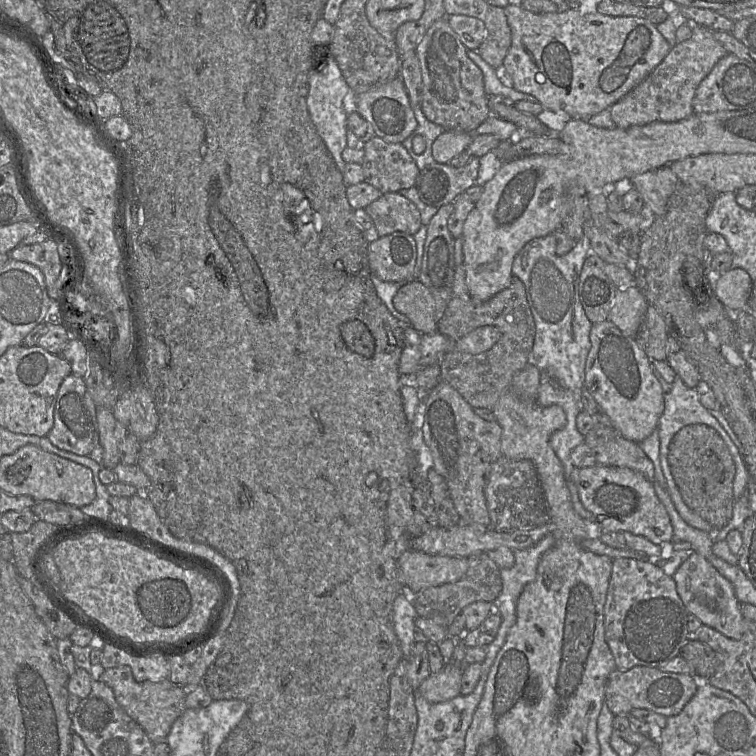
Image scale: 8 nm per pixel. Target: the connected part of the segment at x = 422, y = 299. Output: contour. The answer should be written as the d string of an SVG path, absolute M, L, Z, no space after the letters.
M411 281L398 289L392 300L394 308L405 315L421 335L437 331L435 301L429 289L420 281Z

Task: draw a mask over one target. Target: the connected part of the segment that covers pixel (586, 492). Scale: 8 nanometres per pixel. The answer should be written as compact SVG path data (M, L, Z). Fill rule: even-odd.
M595 465L574 469L571 480L576 484L583 506L595 517L601 532L630 532L659 545L672 542L670 517L656 495L653 483L628 468Z

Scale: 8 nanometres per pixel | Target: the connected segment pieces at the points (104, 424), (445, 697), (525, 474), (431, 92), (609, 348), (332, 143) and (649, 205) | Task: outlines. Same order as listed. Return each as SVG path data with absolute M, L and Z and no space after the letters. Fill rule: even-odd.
M97 407L96 421L99 444L103 449L102 468L113 470L120 464L119 444L129 432L115 419L112 409Z
M446 664L440 672L431 674L425 681L423 681L418 691L421 696L430 703L441 703L449 701L461 695L463 672L464 669L462 668Z
M503 455L492 465L485 486L490 528L496 531L514 531L549 524L548 506L535 466L529 460L511 460Z
M445 19L437 20L425 33L424 37L416 48L416 54L418 56L421 72L422 72L422 110L428 120L442 126L445 131L461 131L466 133L473 133L489 116L490 116L490 102L489 96L485 93L483 74L476 64L474 64L467 56L468 49L462 44L458 35L451 28Z
M609 319L593 324L590 331L591 348L585 364L584 386L609 417L612 427L624 438L641 443L657 429L664 411L664 393L656 377L652 360L639 347L635 338L626 336Z
M329 56L311 72L309 77L309 92L307 107L313 124L331 152L336 165L341 173L345 169L342 158L343 151L347 148L348 114L354 110L351 103L351 89L346 83L335 59Z
M669 165L633 176L629 183L643 197L646 211L653 216L662 216L669 197L680 183Z

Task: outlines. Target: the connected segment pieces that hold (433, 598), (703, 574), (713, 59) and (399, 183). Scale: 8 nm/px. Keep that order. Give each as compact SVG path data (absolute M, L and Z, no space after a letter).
M477 553L467 557L468 570L465 576L455 583L426 588L412 595L412 602L421 618L429 619L442 627L449 627L462 610L477 601L493 603L502 590L500 568L487 553Z
M693 552L672 576L676 591L689 613L695 615L703 625L709 626L731 639L740 639L744 634L744 620L741 603L738 601L732 584L701 554Z
M694 25L689 39L674 45L663 61L634 89L610 108L617 127L627 128L654 121L677 122L695 114L693 100L700 83L728 52L713 35L713 30Z
M369 136L363 141L364 158L361 163L365 182L377 188L381 193L397 193L414 187L420 173L412 156L403 143L391 143L377 136Z

